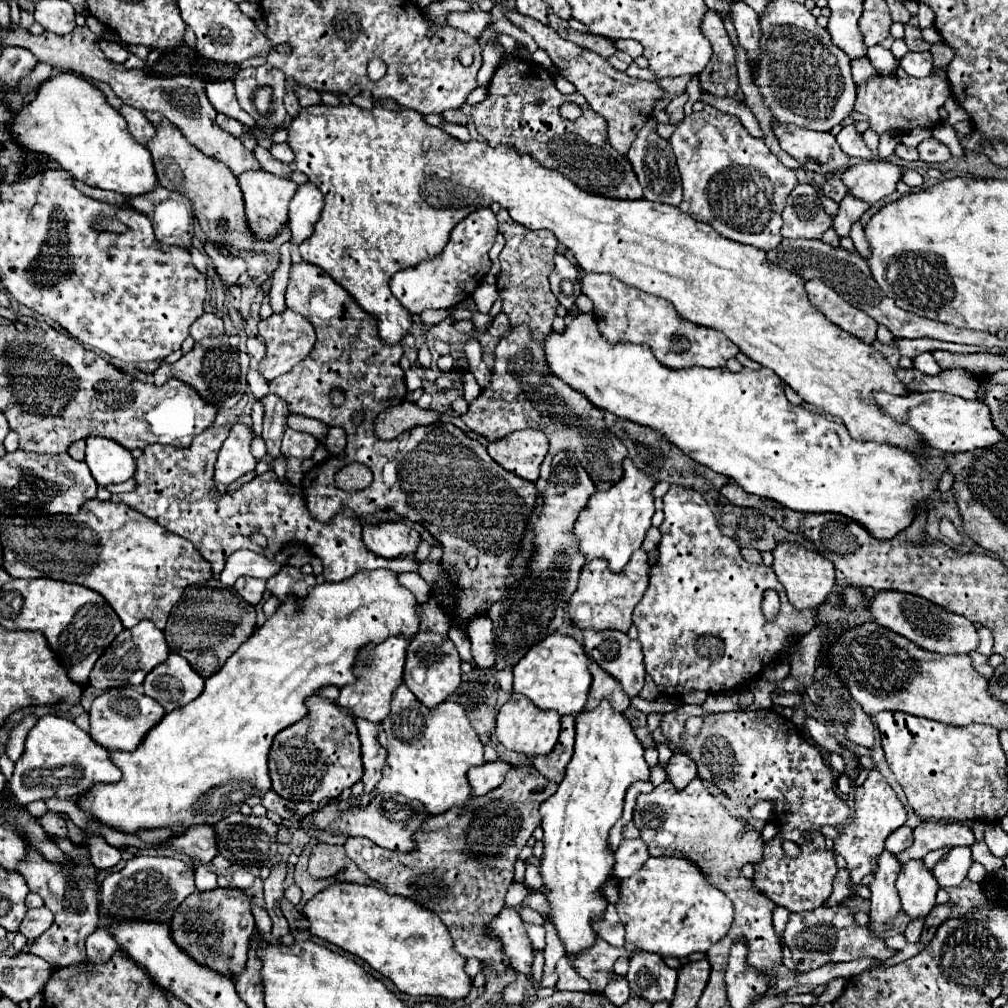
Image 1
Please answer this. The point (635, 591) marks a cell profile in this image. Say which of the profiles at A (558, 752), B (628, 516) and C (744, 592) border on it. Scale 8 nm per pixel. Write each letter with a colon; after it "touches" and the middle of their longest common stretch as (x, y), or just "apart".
A: apart
B: touches (608, 565)
C: touches (642, 595)

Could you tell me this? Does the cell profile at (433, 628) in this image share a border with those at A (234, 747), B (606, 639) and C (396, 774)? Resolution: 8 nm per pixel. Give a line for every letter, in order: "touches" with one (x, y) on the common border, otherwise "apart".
A: touches (416, 631)
B: apart
C: touches (420, 701)

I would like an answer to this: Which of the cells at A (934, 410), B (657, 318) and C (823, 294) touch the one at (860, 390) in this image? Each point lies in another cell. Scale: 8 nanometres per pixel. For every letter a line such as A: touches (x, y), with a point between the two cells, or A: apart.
A: touches (889, 414)
B: touches (670, 302)
C: touches (830, 321)

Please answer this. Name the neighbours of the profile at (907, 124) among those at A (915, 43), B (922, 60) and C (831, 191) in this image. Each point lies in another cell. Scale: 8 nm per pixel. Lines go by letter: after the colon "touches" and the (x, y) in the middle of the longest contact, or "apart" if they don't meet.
A: apart
B: touches (918, 77)
C: apart

